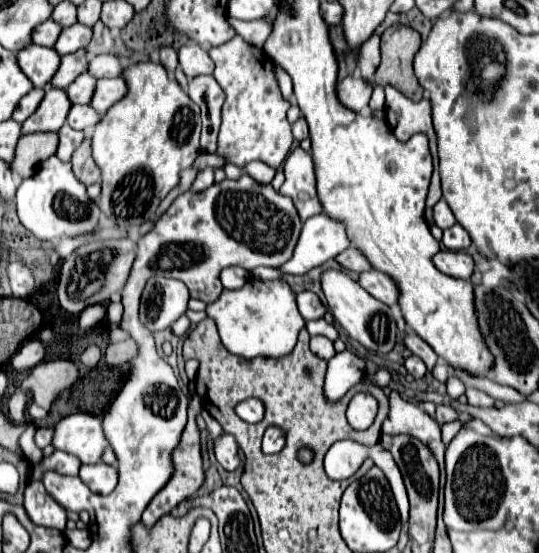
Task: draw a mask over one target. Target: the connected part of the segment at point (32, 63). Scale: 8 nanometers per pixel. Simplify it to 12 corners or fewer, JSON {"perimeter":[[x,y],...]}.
{"perimeter":[[29,45],[17,53],[33,87],[45,87],[59,67],[51,47]]}

